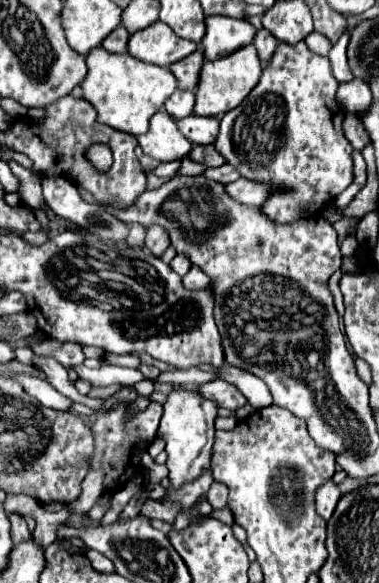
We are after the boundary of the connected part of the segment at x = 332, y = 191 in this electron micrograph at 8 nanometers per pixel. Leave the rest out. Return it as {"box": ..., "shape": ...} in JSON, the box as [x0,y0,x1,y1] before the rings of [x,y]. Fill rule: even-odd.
{"box":[215,41,353,225],"shape":[[[303,41],[295,47],[279,43],[269,65],[263,69],[257,87],[241,105],[225,113],[221,119],[215,149],[241,173],[241,177],[271,183],[269,199],[259,207],[259,211],[275,225],[289,225],[297,219],[321,215],[321,209],[333,203],[333,199],[353,183],[353,147],[341,129],[343,111],[335,99],[337,87],[339,83],[331,75],[331,63],[327,57],[311,53]]]}

